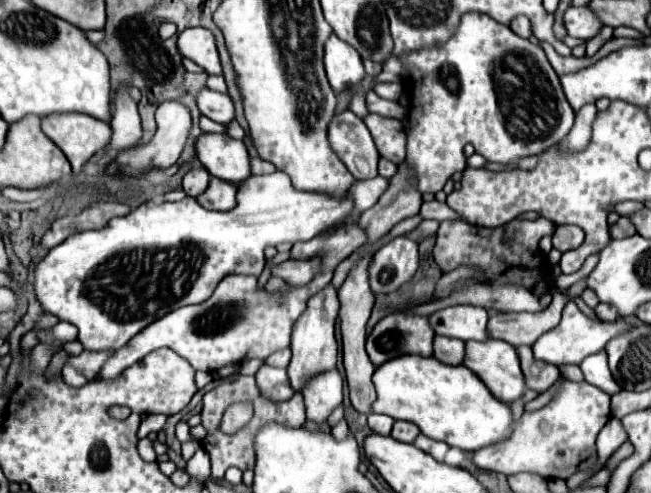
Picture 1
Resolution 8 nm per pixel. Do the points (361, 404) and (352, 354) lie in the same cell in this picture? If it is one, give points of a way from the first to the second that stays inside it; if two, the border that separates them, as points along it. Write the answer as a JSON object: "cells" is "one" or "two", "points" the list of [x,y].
{"cells":"one","points":[[354,374]]}

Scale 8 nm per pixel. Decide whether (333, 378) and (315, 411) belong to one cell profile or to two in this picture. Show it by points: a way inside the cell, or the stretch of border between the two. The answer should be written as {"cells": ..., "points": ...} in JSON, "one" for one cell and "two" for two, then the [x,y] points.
{"cells":"one","points":[[323,408]]}

